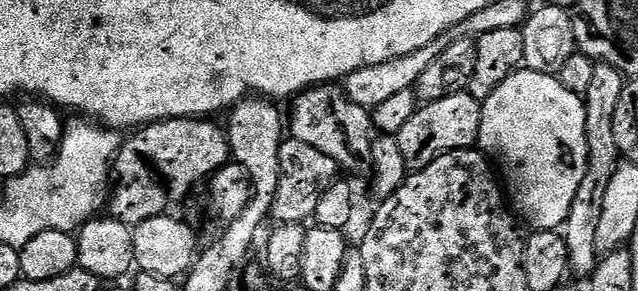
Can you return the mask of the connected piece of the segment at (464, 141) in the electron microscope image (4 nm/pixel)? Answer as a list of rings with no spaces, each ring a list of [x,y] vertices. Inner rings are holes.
[[[468,91],[424,102],[395,134],[397,149],[403,151],[406,166],[416,171],[444,153],[474,148],[479,142],[481,107],[482,102],[475,100]]]

